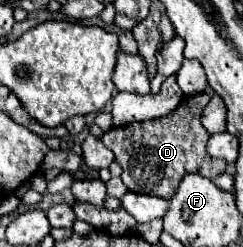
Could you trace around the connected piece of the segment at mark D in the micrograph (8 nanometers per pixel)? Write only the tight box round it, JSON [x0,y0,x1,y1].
[101,93,227,199]

